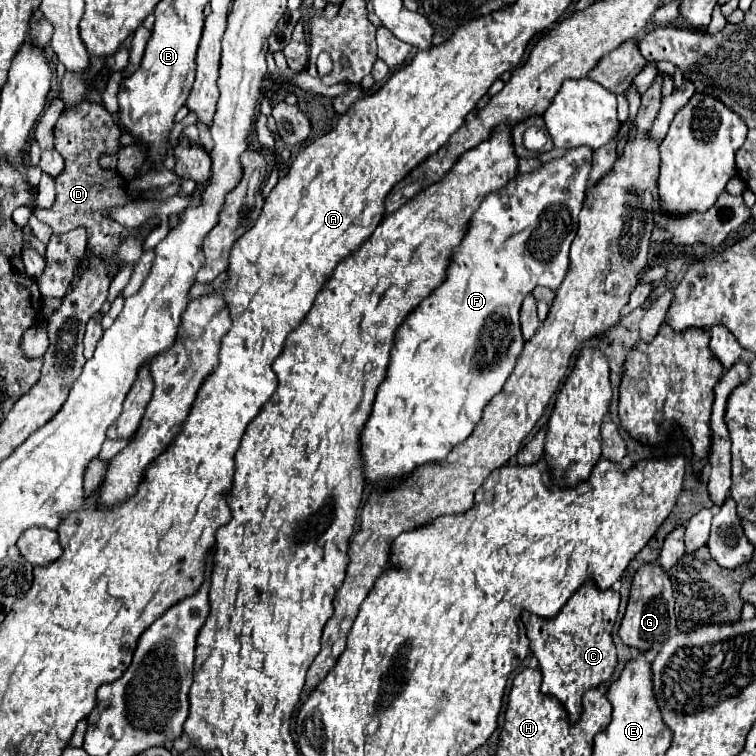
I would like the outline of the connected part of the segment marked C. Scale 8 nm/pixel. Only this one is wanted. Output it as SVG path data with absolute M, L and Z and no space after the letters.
M588 579L572 599L558 611L556 617L542 619L530 611L522 611L530 649L540 661L544 675L542 693L550 693L560 699L570 715L570 723L576 723L582 713L582 695L608 681L616 667L616 647L612 641L612 627L618 615L620 593L608 589L600 591L594 579Z

